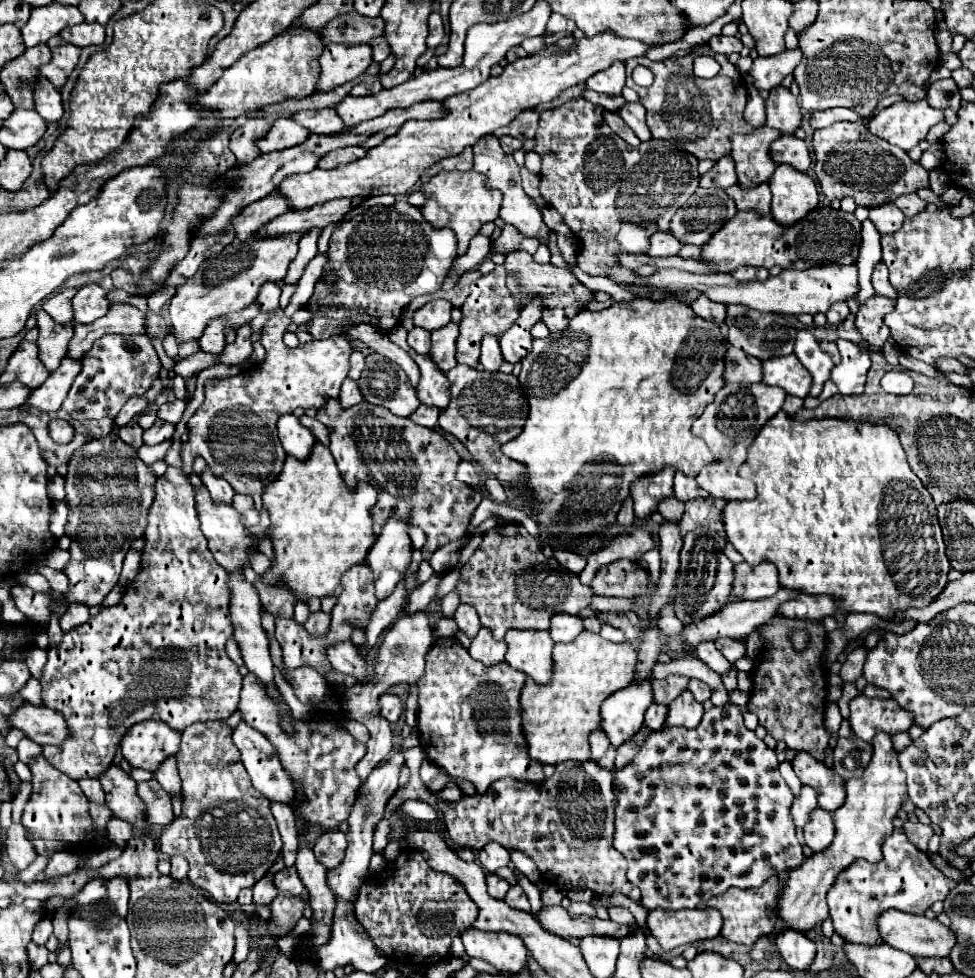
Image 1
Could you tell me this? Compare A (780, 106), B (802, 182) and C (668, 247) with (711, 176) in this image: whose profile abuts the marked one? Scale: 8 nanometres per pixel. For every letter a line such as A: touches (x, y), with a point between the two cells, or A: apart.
A: apart
B: apart
C: apart

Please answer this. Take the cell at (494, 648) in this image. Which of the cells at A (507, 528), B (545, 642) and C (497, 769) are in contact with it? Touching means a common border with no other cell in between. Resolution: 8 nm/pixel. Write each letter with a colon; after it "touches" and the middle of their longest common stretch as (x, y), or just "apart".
A: touches (491, 633)
B: touches (506, 649)
C: touches (482, 662)

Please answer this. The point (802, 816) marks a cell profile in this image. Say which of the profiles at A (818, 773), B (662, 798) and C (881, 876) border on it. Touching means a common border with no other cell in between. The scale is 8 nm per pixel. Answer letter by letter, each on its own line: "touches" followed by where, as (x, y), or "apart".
A: touches (815, 793)
B: touches (790, 812)
C: apart

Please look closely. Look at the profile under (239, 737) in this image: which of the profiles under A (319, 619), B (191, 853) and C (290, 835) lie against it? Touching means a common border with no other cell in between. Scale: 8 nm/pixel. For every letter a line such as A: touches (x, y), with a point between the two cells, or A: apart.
A: apart
B: touches (246, 769)
C: touches (279, 802)

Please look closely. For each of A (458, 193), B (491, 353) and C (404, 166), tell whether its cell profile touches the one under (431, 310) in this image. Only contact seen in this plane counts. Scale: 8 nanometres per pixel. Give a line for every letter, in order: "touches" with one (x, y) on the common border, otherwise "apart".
A: apart
B: apart
C: apart

